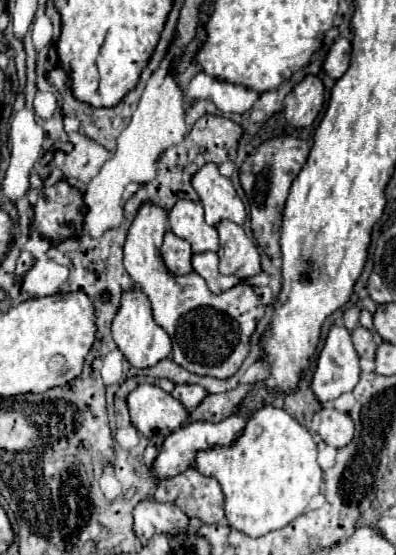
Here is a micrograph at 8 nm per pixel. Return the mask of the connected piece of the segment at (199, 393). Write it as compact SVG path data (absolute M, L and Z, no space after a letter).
M185 383L185 385L175 385L175 389L173 389L171 395L175 399L179 399L187 407L187 411L193 411L205 399L207 391L201 385L187 385Z

